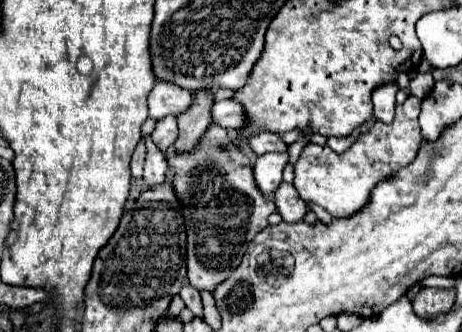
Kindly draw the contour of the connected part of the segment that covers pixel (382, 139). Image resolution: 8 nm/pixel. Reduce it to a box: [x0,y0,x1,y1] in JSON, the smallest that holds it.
[293,97,423,219]

